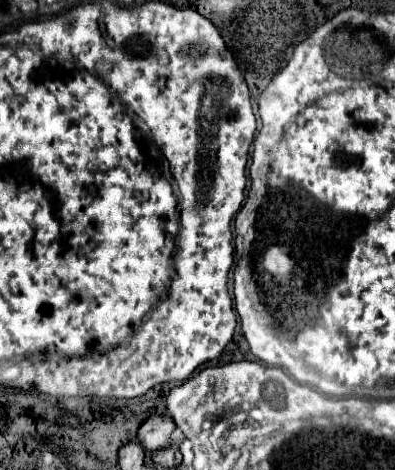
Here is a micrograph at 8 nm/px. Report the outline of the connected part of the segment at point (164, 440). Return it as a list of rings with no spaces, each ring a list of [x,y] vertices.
[[[167,413],[153,415],[139,427],[137,439],[139,439],[139,443],[143,445],[145,451],[153,453],[161,447],[169,447],[169,443],[171,443],[169,435],[171,435],[173,429],[175,429],[175,423]]]

